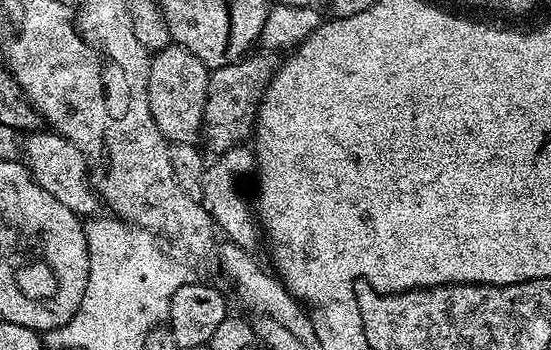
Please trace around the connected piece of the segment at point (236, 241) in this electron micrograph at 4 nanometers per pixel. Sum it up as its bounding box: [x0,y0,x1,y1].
[203,144,261,251]

